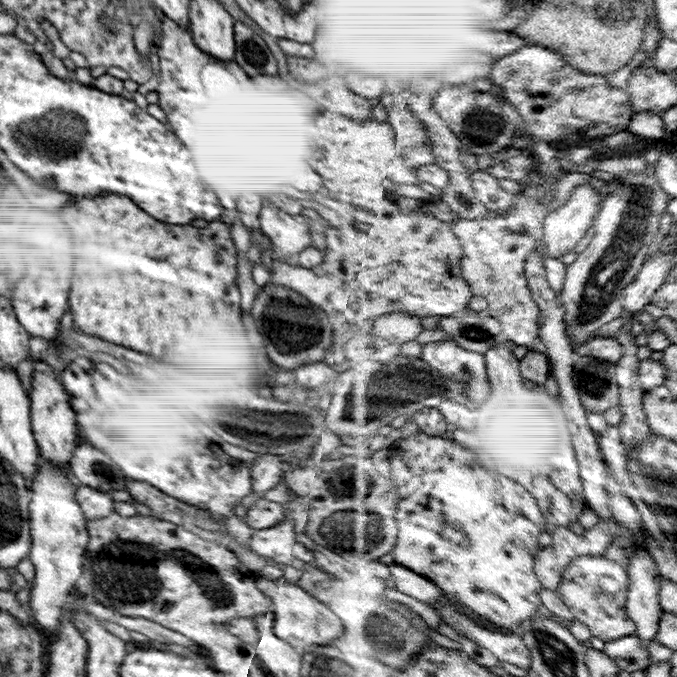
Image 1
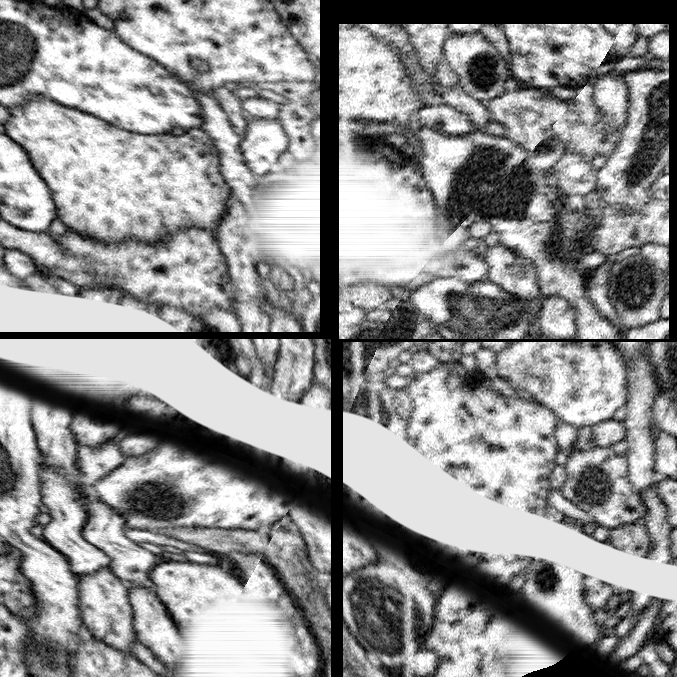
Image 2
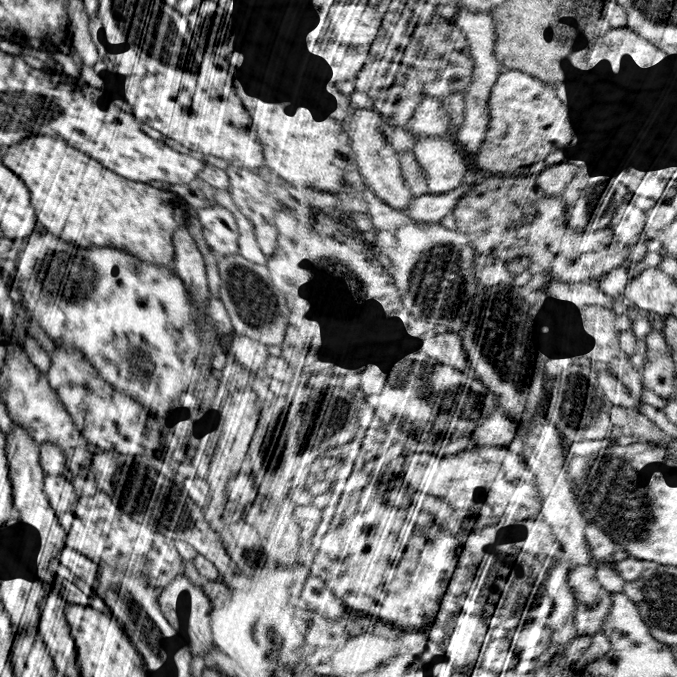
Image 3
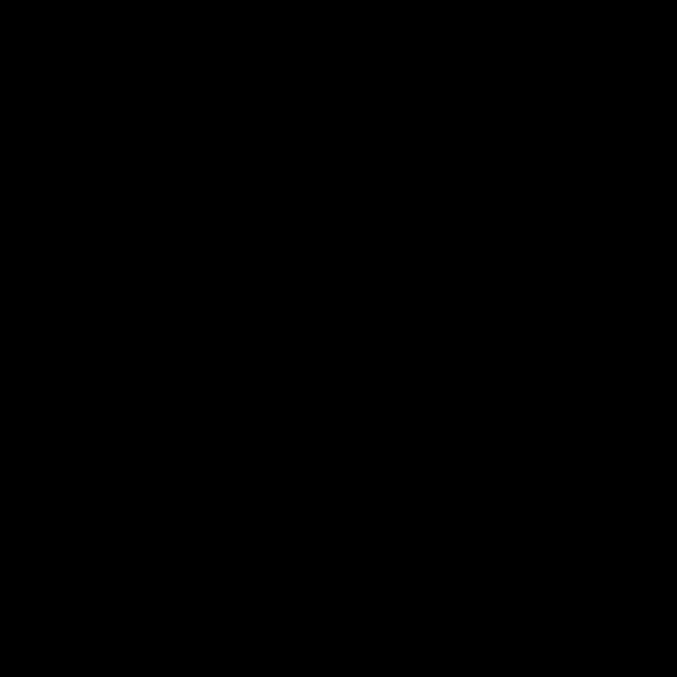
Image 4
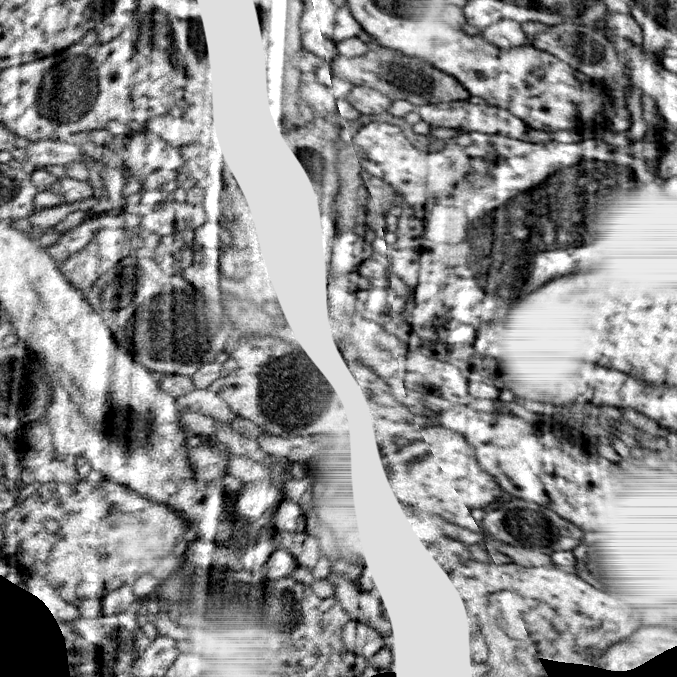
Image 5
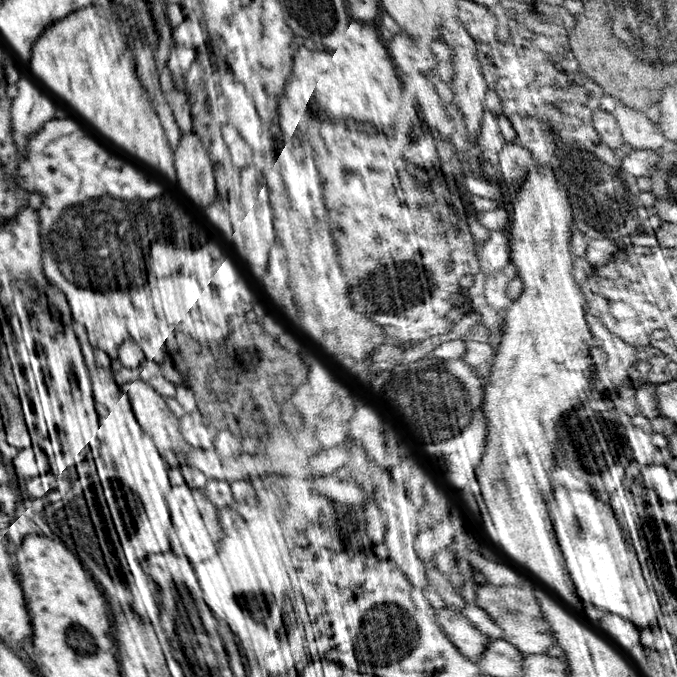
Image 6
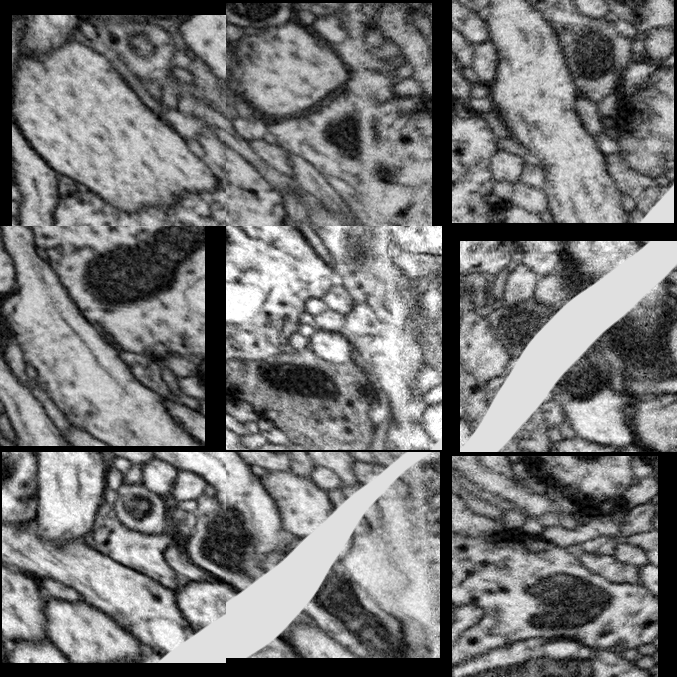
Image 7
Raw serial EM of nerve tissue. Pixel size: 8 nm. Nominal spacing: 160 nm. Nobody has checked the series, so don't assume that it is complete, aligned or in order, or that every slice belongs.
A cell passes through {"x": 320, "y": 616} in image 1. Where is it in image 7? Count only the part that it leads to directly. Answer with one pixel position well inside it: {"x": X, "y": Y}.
{"x": 307, "y": 509}

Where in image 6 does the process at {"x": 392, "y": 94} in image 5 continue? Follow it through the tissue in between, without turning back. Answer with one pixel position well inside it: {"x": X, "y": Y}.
{"x": 151, "y": 409}

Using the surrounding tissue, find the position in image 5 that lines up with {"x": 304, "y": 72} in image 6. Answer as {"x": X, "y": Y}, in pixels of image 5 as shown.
{"x": 490, "y": 473}

